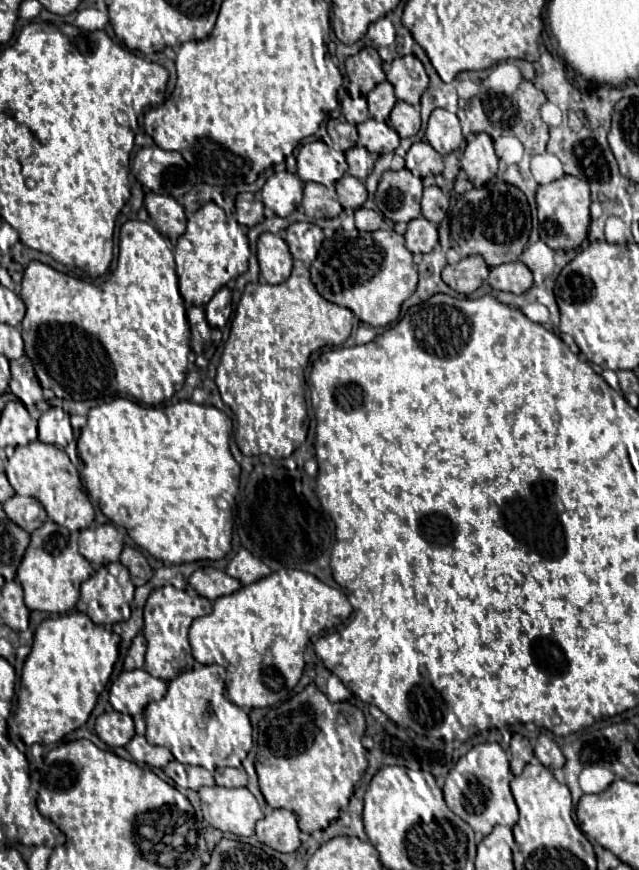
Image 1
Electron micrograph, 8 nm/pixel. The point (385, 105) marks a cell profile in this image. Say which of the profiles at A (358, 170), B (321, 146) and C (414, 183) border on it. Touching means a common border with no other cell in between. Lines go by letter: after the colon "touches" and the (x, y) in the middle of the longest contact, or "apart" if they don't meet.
A: apart
B: apart
C: apart

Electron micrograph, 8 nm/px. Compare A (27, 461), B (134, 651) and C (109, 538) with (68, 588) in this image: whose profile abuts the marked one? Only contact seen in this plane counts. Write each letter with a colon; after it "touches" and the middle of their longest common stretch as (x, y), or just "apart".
A: touches (62, 526)
B: apart
C: touches (81, 554)

